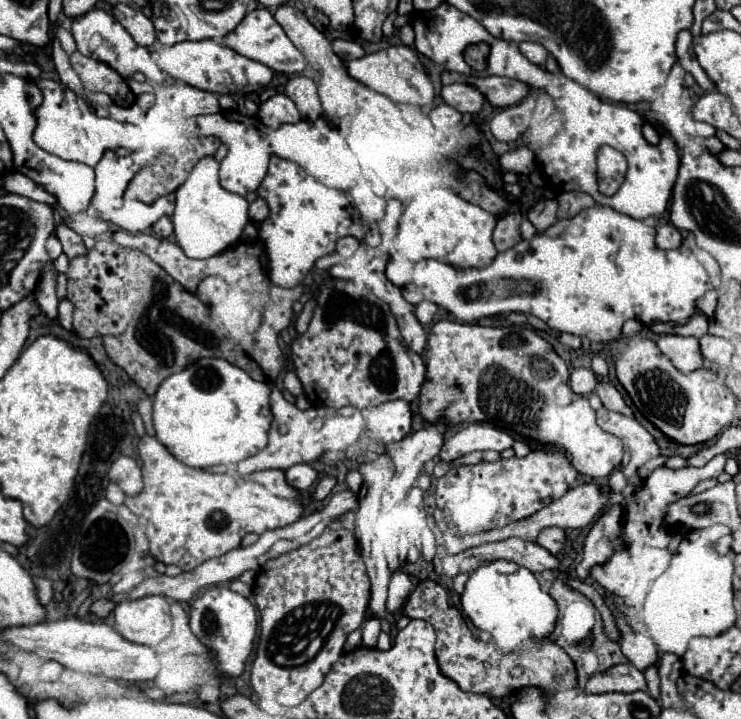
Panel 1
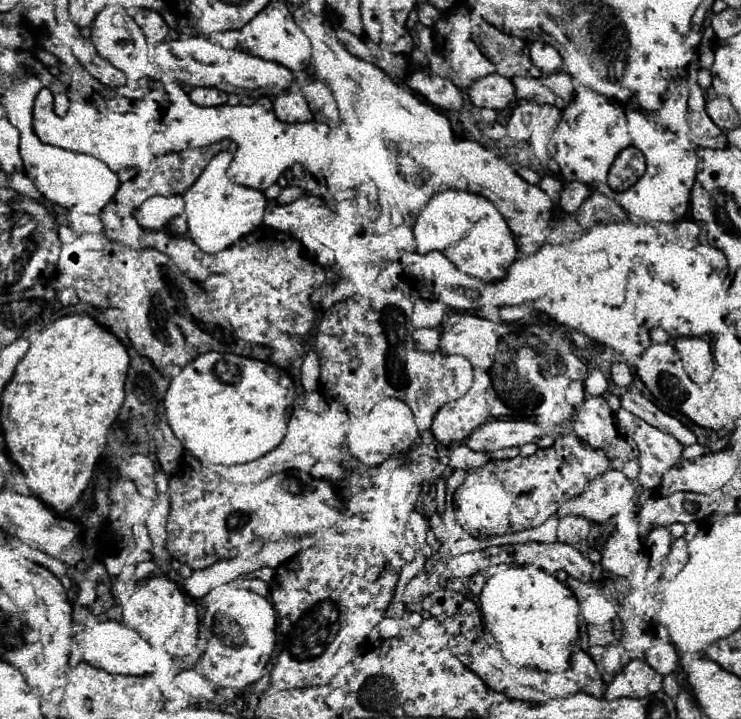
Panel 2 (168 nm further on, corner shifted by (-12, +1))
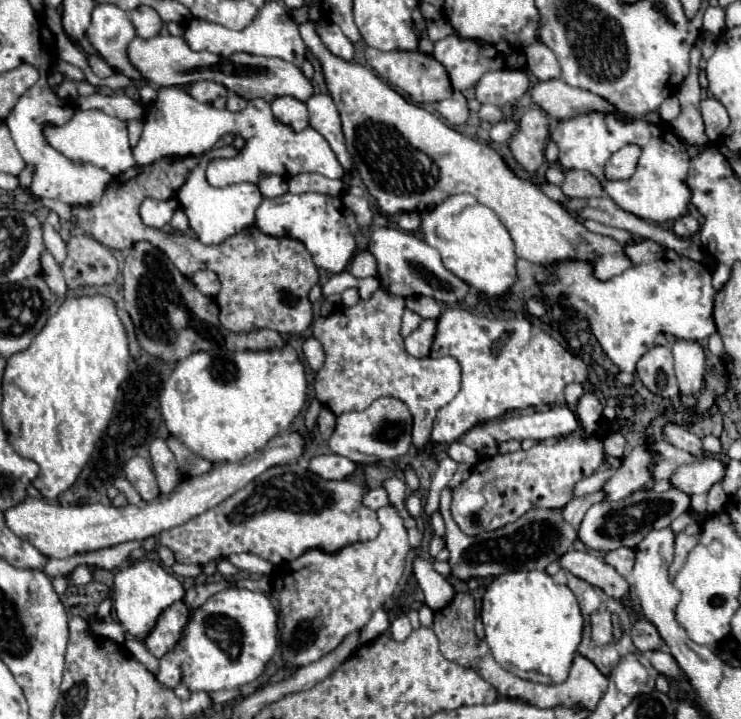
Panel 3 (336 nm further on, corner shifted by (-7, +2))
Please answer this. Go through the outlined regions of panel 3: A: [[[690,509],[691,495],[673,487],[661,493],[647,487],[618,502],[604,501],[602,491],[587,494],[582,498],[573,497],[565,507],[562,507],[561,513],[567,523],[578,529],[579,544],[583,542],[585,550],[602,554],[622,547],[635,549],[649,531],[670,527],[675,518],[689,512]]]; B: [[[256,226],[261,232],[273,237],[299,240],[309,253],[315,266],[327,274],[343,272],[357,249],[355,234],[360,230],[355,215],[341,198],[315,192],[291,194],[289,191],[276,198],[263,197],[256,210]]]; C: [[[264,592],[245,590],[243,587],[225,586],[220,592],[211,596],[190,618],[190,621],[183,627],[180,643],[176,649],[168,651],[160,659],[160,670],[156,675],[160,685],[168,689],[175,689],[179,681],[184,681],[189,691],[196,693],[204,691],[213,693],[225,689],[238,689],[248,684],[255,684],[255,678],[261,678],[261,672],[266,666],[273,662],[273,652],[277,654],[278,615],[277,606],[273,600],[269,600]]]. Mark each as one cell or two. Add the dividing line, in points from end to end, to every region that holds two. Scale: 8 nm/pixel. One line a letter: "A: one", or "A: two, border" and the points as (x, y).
A: two, border (603, 501), (596, 502), (584, 514), (578, 528)
B: one
C: one

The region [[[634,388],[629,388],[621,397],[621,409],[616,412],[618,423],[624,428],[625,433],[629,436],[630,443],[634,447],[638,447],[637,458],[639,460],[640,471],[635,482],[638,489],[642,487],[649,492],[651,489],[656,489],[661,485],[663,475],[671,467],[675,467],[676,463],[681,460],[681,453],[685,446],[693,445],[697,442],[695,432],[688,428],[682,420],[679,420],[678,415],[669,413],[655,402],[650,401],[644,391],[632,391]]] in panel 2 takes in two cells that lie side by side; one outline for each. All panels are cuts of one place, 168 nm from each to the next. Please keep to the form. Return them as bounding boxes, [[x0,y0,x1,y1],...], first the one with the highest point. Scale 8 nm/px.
[[621,388,697,446],[616,409,685,492]]

